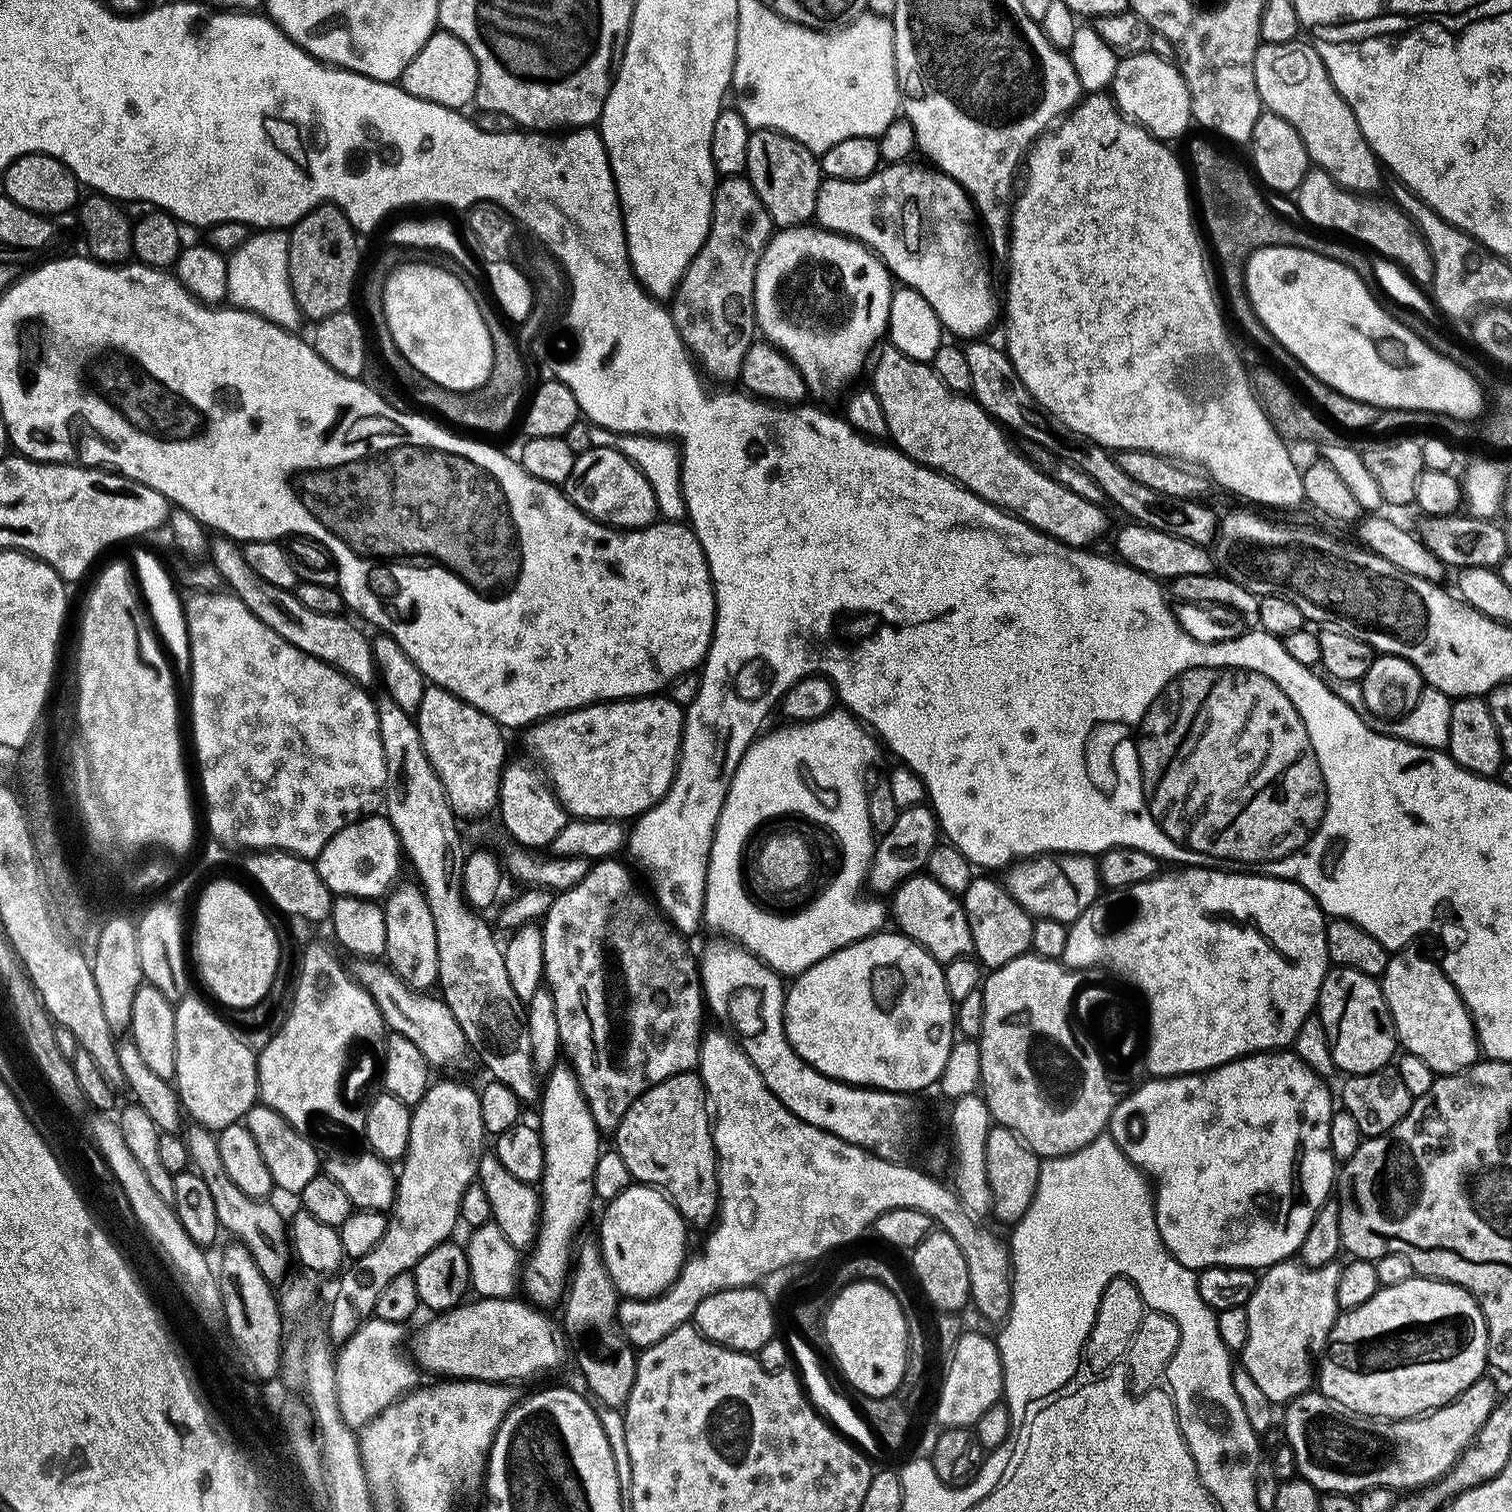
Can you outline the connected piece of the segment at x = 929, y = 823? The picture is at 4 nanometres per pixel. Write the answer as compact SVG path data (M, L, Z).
M921 804L901 809L893 829L883 833L875 843L868 866L867 887L872 888L875 895L891 895L901 882L921 873L927 867L930 851L936 848L939 840L939 820L929 805Z

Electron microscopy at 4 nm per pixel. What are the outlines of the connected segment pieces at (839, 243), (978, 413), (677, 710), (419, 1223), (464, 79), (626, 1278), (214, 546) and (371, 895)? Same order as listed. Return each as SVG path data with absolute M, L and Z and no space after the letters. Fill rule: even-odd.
M807 222L792 227L781 227L779 230L773 231L768 243L764 246L764 252L760 256L760 261L756 267L756 281L752 287L752 308L756 311L756 327L759 335L767 340L769 344L773 344L775 348L779 348L781 352L788 355L790 362L794 362L794 366L802 374L805 382L808 383L809 389L813 393L836 392L839 388L846 387L863 370L864 363L866 363L866 368L874 349L881 343L879 340L883 341L885 339L893 291L894 277L872 249L849 236L842 236L838 232L827 232L823 227L813 226Z
M891 346L879 349L872 368L872 381L870 387L875 392L878 402L882 402L882 414L886 414L886 426L891 443L906 453L911 460L917 460L943 476L969 488L976 496L981 496L988 504L995 508L1003 508L1005 512L1011 512L1020 520L1025 520L1032 528L1053 536L1072 548L1087 549L1108 528L1108 516L1103 512L1101 505L1086 498L1079 497L1066 486L1052 481L1046 474L1040 473L1021 452L1015 444L1012 445L1009 433L1001 425L997 424L992 416L971 395L963 392L955 392L936 377L932 371L931 363L922 360L906 358Z
M664 694L590 704L573 712L548 716L531 725L523 733L524 744L528 747L527 755L546 769L546 775L556 789L556 797L569 817L628 822L655 806L676 777L680 739L684 733L684 714L685 709Z
M456 1080L429 1083L426 1094L411 1109L411 1114L408 1150L398 1168L396 1201L390 1209L386 1230L369 1252L354 1261L351 1265L353 1268L345 1267L338 1276L340 1281L336 1284L336 1297L328 1308L328 1328L326 1327L329 1341L336 1346L343 1346L366 1321L373 1319L378 1297L389 1282L398 1278L398 1274L412 1272L416 1263L426 1258L426 1254L430 1254L434 1246L445 1243L451 1237L448 1235L455 1230L460 1220L462 1194L478 1176L478 1153L481 1151L480 1143L486 1139L486 1133L482 1122L480 1094L475 1087L472 1089L470 1085L459 1084Z
M438 30L429 38L426 46L418 50L398 83L405 92L420 100L443 108L464 110L468 103L471 105L475 101L478 80L478 66L474 62L474 54L470 54L468 47L452 32Z
M639 1182L629 1184L622 1194L607 1201L605 1208L608 1209L600 1220L598 1243L617 1293L633 1300L662 1295L684 1269L689 1251L689 1229L684 1217L660 1189Z
M227 538L213 539L210 544L210 561L222 574L231 595L239 598L242 606L246 606L246 610L250 610L254 618L270 626L274 634L286 638L290 646L298 646L298 650L302 650L307 656L313 656L334 666L343 676L348 676L358 685L369 686L368 684L377 683L378 673L376 659L372 653L372 642L367 635L364 637L359 623L351 624L344 614L318 614L318 610L302 606L295 591L273 586L271 582L266 582L266 578L258 578L255 570L247 565L244 549L237 541Z
M384 814L365 816L355 824L347 824L314 857L322 882L326 882L328 889L336 896L357 896L374 901L387 897L401 879L400 860L402 864L400 839Z

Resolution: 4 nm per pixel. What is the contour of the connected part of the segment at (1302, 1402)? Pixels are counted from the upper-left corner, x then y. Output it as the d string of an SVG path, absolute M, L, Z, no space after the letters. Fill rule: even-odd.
M1481 1378L1472 1383L1462 1395L1444 1404L1433 1412L1425 1412L1422 1416L1411 1416L1405 1420L1382 1420L1358 1416L1349 1412L1338 1402L1326 1398L1318 1390L1303 1392L1289 1400L1284 1412L1284 1437L1294 1450L1297 1473L1309 1480L1317 1492L1347 1492L1359 1494L1368 1488L1395 1488L1397 1490L1419 1490L1429 1484L1436 1483L1446 1475L1458 1462L1460 1455L1472 1444L1472 1439L1482 1430L1486 1418L1490 1418L1492 1409L1498 1403L1496 1388Z

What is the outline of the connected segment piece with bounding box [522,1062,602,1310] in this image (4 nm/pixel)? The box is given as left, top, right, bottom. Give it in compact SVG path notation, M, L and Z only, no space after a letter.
M560 1062L547 1076L548 1081L545 1084L543 1081L542 1095L538 1100L538 1131L540 1141L544 1143L544 1172L538 1181L540 1222L536 1239L522 1264L523 1295L544 1310L555 1304L557 1307L565 1295L574 1259L574 1241L581 1235L580 1227L587 1222L588 1211L596 1196L594 1166L598 1166L602 1151L602 1133L590 1114L575 1072L567 1063Z

